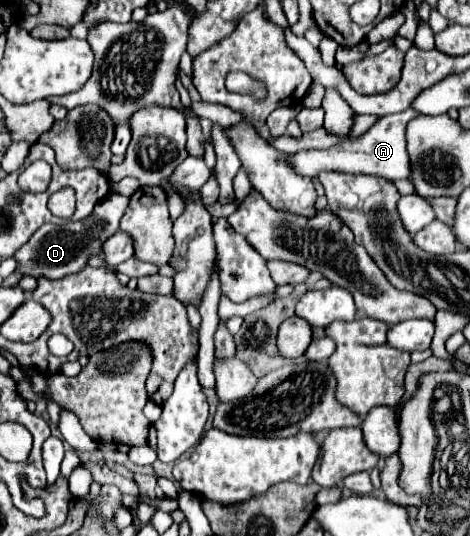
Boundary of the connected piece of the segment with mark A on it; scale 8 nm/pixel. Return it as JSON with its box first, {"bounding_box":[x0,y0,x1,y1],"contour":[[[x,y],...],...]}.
{"bounding_box":[287,109,417,179],"contour":[[[405,109],[401,113],[383,115],[375,121],[373,127],[369,127],[359,137],[347,137],[341,139],[337,145],[329,149],[309,149],[309,151],[297,151],[287,157],[287,163],[305,177],[317,177],[321,171],[341,171],[341,173],[365,173],[365,175],[379,175],[385,179],[409,179],[409,155],[405,151],[405,125],[417,117],[415,111]]]}

